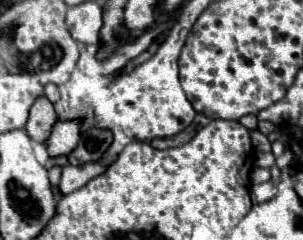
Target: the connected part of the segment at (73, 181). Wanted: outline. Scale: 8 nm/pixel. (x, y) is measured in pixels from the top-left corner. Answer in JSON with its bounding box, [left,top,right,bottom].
[59,156,115,194]

